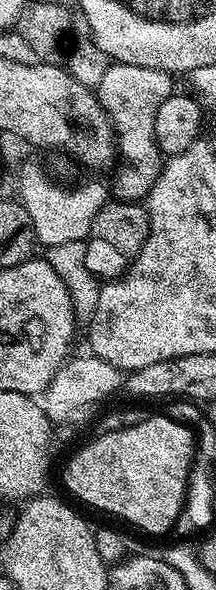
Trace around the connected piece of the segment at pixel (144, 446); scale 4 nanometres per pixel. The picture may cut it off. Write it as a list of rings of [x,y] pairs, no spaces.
[[[151,414],[147,419],[137,422],[137,426],[129,426],[113,434],[98,434],[94,439],[72,454],[71,461],[63,472],[64,486],[81,503],[88,504],[99,512],[112,512],[113,515],[136,524],[143,532],[152,532],[155,536],[162,532],[170,533],[182,510],[188,476],[193,465],[191,455],[195,452],[195,440],[191,437],[190,430],[167,416]]]

